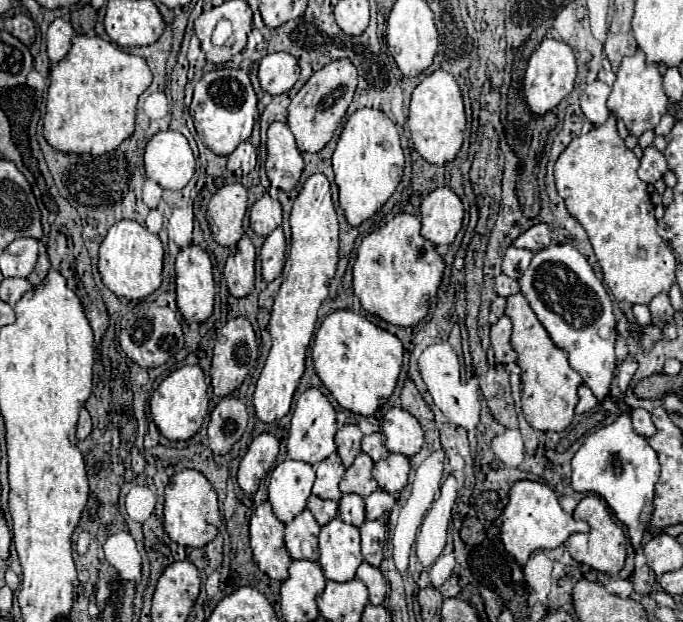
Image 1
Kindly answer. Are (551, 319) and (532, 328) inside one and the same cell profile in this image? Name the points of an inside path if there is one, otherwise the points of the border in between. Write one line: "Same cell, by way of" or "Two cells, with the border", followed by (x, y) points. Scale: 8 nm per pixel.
Two cells, with the border (520, 291), (529, 301), (529, 306), (535, 311), (539, 322), (543, 324), (549, 336), (551, 336), (551, 340), (559, 348), (567, 350), (568, 355)

